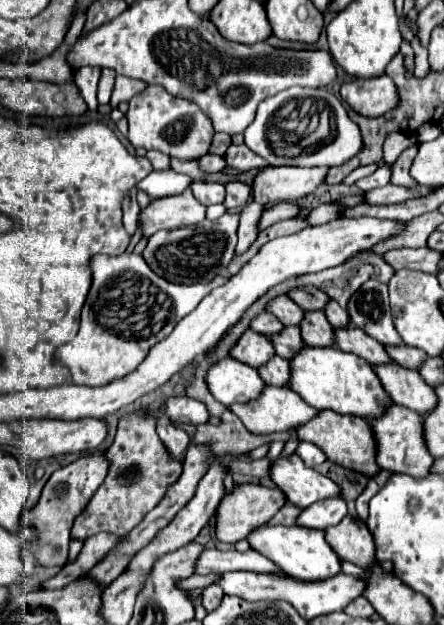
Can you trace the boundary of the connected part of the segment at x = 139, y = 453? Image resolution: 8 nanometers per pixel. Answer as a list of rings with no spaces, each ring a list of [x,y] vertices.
[[[123,416],[107,456],[111,460],[109,474],[93,494],[87,508],[75,518],[71,540],[87,540],[99,532],[111,532],[121,538],[127,536],[145,518],[145,514],[157,506],[165,494],[165,486],[175,482],[183,470],[181,462],[173,462],[169,454],[165,454],[165,446],[161,446],[155,420],[151,416]]]

